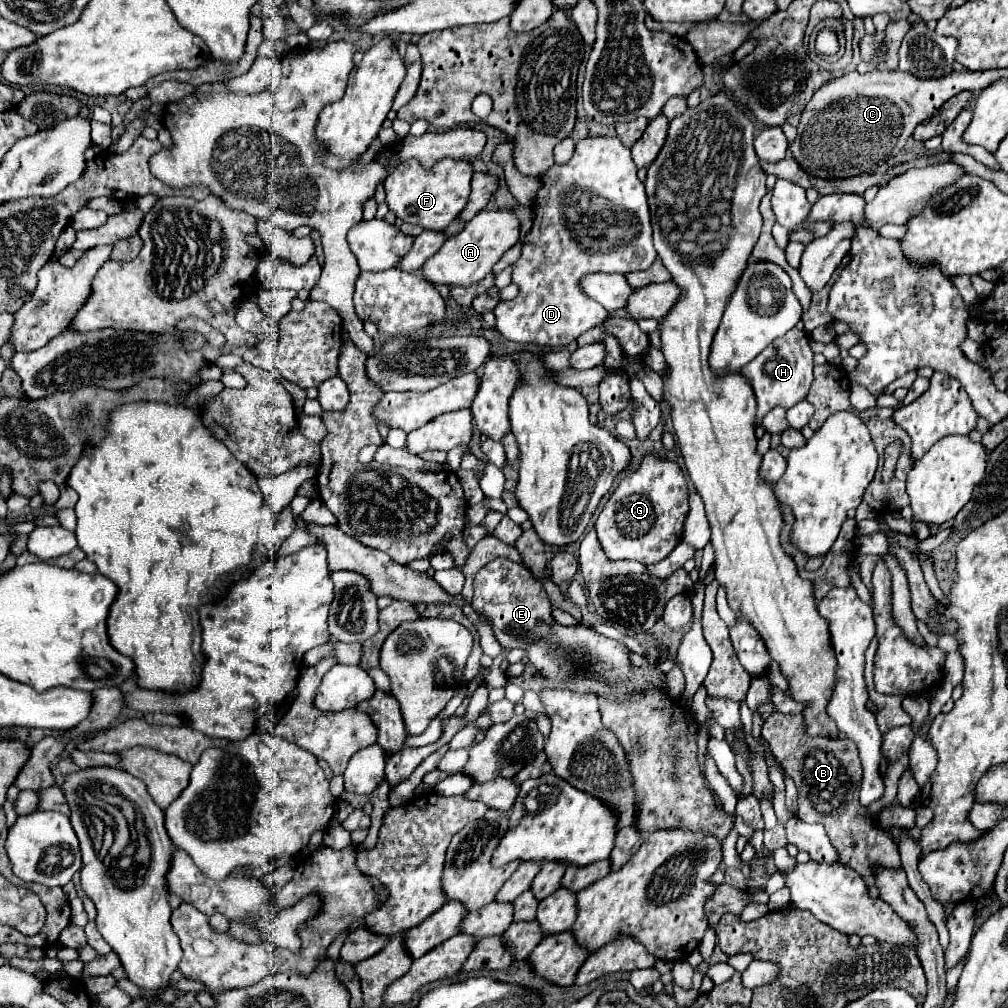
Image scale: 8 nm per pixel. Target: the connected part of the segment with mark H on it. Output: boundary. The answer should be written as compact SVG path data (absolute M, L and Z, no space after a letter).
M790 329L784 337L770 343L770 347L766 347L756 359L752 359L742 369L742 375L752 385L752 391L756 395L756 427L774 407L792 407L794 403L800 403L802 399L806 399L812 383L812 349L808 345L806 333L800 329Z

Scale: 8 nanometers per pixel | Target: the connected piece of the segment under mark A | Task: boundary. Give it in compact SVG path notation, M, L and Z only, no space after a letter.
M480 211L464 229L448 239L420 269L422 277L440 285L474 285L484 279L492 265L520 241L520 221L510 211Z

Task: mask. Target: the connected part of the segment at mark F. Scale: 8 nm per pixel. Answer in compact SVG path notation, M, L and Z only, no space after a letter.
M446 157L436 161L430 169L424 169L416 159L402 161L384 179L386 203L400 221L420 225L422 229L442 231L448 223L452 223L458 217L458 213L468 203L472 173L474 173L472 163L464 159Z

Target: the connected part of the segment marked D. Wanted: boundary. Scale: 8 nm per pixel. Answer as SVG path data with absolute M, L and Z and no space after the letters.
M586 137L586 139L576 143L576 151L574 151L574 155L572 155L572 159L568 163L552 165L544 173L544 185L540 185L538 195L536 195L536 203L534 203L532 209L534 209L534 225L526 233L526 237L522 239L522 255L520 255L520 259L512 265L512 283L518 285L518 295L512 301L496 305L496 309L494 309L496 329L508 341L514 341L514 343L538 345L538 347L566 347L572 341L576 341L582 333L586 333L588 329L600 325L608 317L608 311L600 303L596 303L594 299L588 299L586 293L580 289L580 279L584 275L590 275L590 273L610 273L610 269L648 269L654 263L656 251L654 251L654 245L652 245L652 225L650 225L648 199L646 199L646 193L644 193L644 185L636 177L636 169L634 169L634 161L632 161L630 149L624 147L618 137L594 137L594 139Z

